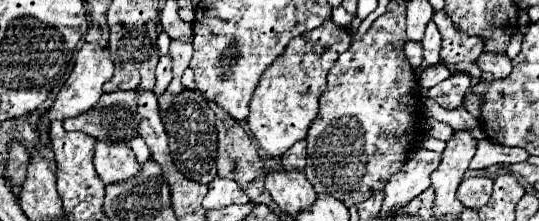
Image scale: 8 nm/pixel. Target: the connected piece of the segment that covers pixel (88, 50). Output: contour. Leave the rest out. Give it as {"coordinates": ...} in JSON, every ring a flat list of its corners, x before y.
{"coordinates":[[84,44,78,54,76,54,76,64,74,70,70,74,70,78,66,80,66,84,60,88,54,106,44,114,42,124,40,124,40,132,48,132,48,122,54,120,64,120,70,116,80,116,84,112,88,112,92,106,96,106,98,98,102,96,102,84,106,80,110,80,114,74,114,62,110,58,108,46,98,46,98,44]]}

